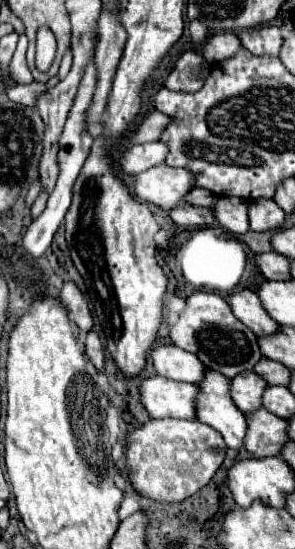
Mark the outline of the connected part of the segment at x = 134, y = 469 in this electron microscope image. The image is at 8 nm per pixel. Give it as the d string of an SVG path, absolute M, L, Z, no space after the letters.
M150 419L126 437L126 467L134 491L160 503L180 503L200 491L218 471L224 455L222 435L200 421Z

